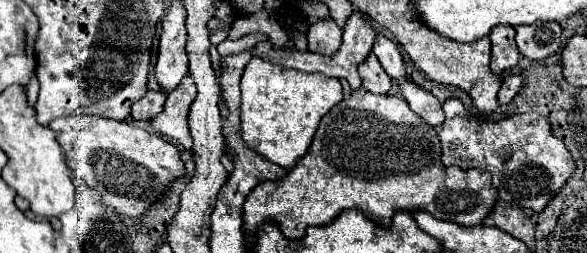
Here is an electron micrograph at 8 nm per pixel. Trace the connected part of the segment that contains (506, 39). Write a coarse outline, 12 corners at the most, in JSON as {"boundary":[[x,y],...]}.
{"boundary":[[495,26],[491,72],[501,74],[519,60],[515,28]]}

